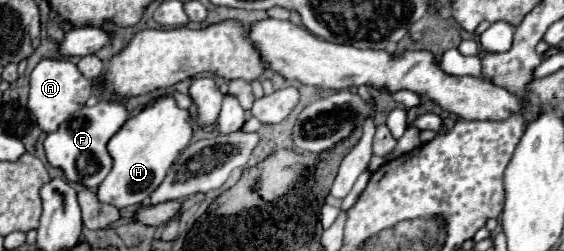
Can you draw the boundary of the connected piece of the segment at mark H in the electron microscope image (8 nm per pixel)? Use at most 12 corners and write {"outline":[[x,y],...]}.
{"outline":[[172,98],[130,116],[108,142],[98,200],[144,204],[188,146]]}

